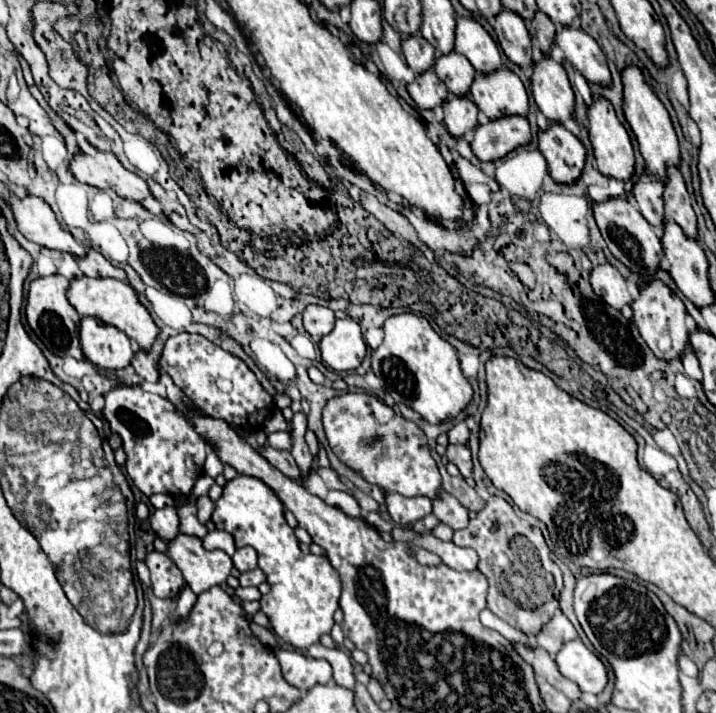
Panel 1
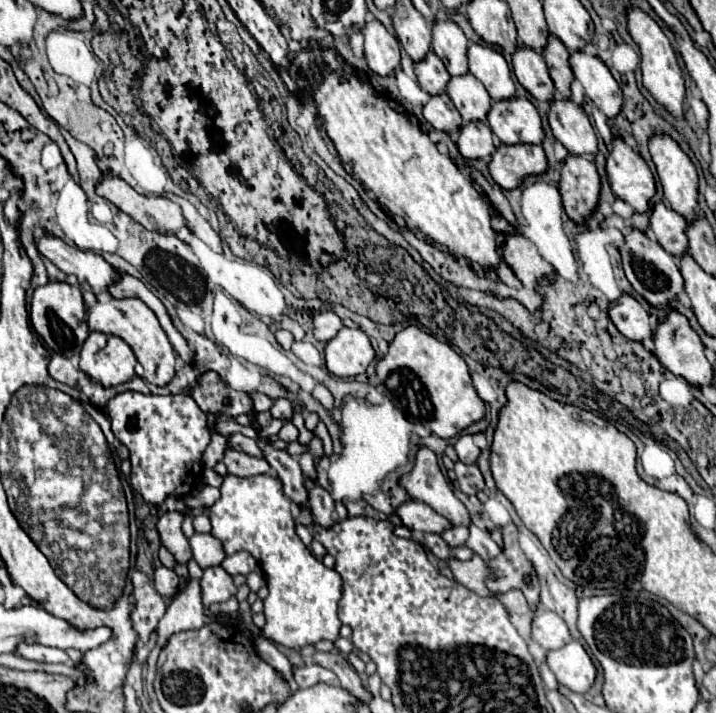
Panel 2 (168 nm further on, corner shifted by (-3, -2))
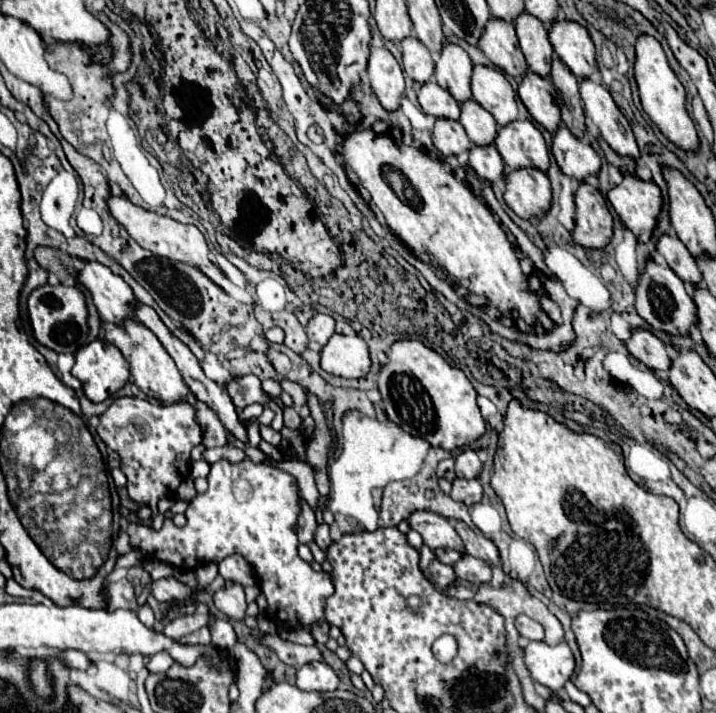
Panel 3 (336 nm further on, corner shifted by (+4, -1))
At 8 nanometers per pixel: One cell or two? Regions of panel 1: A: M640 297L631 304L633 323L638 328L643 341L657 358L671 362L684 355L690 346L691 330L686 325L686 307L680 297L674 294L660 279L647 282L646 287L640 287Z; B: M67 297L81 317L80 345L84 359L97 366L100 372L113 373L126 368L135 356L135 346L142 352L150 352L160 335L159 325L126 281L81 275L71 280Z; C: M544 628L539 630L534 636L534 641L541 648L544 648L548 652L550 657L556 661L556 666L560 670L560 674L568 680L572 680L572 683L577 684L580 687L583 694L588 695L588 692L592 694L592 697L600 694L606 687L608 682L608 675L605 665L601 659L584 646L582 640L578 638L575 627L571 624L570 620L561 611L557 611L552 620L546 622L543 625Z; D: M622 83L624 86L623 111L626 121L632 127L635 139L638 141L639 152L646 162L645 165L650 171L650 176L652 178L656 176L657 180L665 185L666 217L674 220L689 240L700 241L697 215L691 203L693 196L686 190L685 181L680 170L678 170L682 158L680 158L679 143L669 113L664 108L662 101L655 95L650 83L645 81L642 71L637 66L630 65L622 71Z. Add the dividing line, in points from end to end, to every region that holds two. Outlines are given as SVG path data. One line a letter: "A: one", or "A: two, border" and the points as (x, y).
A: one
B: two, border (81, 317), (96, 317), (103, 323), (117, 327), (130, 339), (134, 346)
C: two, border (577, 638), (566, 641), (555, 653), (554, 657)
D: two, border (677, 167), (671, 166), (666, 171), (667, 182), (665, 185)

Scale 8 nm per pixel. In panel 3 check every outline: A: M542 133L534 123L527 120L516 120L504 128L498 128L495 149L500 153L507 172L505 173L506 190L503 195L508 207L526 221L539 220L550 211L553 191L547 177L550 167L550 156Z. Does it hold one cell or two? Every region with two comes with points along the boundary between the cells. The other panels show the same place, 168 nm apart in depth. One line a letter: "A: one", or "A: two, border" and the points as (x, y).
A: two, border (507, 170), (531, 167), (538, 168), (546, 174)

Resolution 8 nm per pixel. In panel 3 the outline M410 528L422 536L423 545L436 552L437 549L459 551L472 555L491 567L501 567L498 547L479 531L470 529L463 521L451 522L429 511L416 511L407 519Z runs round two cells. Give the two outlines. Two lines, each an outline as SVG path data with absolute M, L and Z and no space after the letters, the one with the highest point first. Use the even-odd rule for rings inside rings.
M416 511L407 521L411 529L420 533L423 545L431 551L449 549L459 551L463 556L466 554L464 543L451 520L429 511Z
M463 521L454 523L456 533L460 535L466 554L485 561L491 567L501 567L498 547L490 539L484 537L479 531L470 529Z

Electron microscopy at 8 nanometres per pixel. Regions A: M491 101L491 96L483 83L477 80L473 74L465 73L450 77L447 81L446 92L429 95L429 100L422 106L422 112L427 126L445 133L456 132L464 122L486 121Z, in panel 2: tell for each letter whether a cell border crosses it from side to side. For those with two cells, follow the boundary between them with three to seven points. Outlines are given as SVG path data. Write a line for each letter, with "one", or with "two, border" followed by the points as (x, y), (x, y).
A: two, border (446, 92), (455, 107), (463, 122)

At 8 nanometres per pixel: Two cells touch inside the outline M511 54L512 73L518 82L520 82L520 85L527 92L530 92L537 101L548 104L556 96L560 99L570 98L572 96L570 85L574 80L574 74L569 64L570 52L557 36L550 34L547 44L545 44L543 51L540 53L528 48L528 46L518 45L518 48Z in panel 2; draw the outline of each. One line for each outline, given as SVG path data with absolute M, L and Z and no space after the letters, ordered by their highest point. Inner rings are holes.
M550 34L547 44L545 44L541 53L546 62L550 79L554 83L558 98L570 98L572 96L570 85L574 80L574 74L569 64L569 50L557 36Z
M518 45L511 58L511 69L520 85L537 101L550 103L557 93L542 53Z

